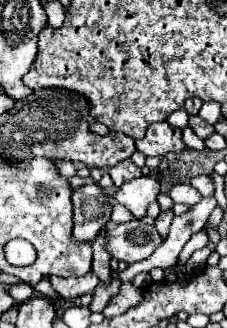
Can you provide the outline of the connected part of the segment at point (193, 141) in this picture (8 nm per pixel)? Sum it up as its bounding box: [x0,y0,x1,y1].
[182,127,206,151]

